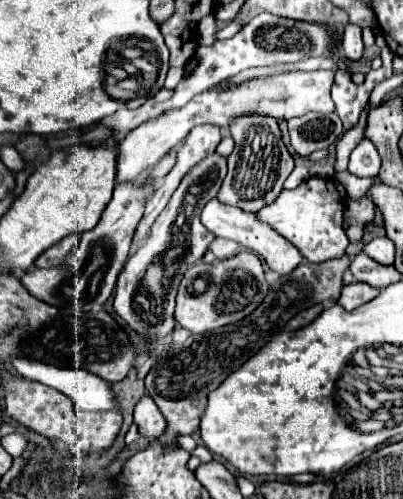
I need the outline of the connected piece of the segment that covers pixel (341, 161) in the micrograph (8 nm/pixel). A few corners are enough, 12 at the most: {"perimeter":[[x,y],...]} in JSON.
{"perimeter":[[367,102],[357,126],[337,142],[335,172],[347,170],[349,154],[363,140],[363,122],[371,106]]}

